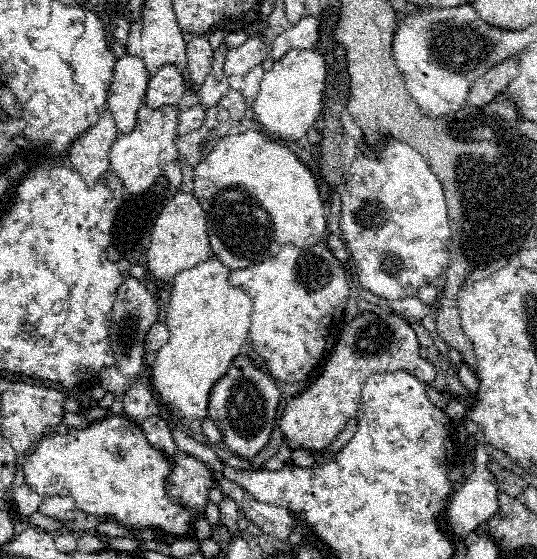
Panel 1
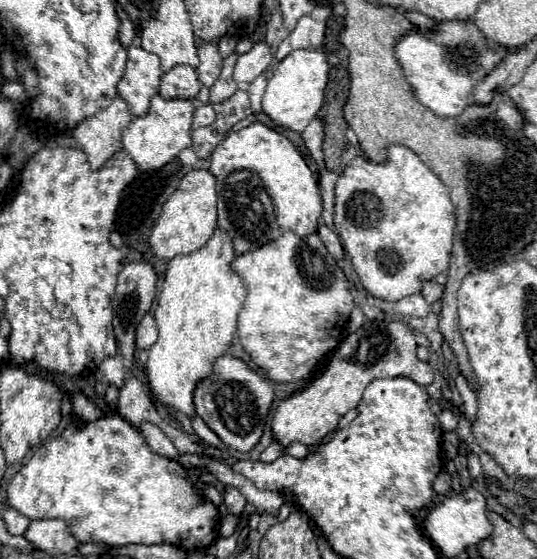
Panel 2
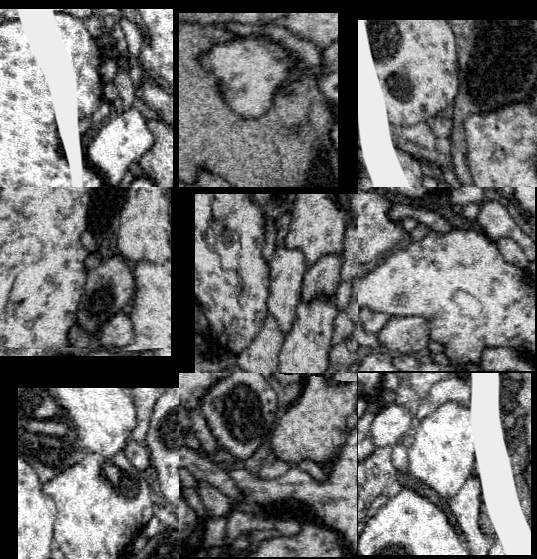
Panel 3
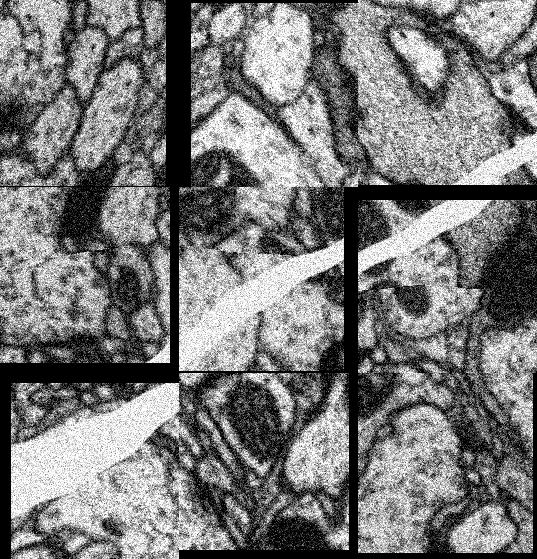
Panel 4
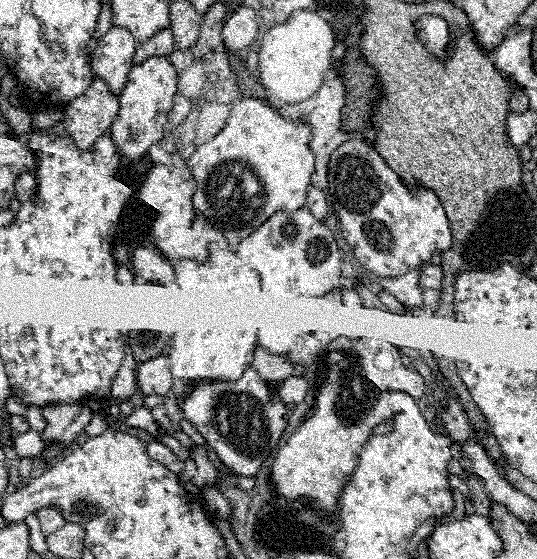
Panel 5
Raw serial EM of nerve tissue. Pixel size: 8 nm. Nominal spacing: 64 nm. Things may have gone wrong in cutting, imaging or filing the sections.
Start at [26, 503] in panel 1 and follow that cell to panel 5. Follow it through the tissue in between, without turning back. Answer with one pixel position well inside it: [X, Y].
[51, 519]

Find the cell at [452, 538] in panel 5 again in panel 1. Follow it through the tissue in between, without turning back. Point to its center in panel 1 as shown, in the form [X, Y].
[475, 503]

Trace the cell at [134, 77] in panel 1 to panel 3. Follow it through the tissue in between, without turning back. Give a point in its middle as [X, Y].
[286, 271]

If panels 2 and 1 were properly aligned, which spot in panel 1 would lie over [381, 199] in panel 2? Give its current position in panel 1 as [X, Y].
[386, 205]

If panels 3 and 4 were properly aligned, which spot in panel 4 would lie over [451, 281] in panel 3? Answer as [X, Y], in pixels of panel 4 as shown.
[140, 506]

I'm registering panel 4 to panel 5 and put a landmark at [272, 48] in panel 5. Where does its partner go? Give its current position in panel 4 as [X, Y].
[258, 39]

